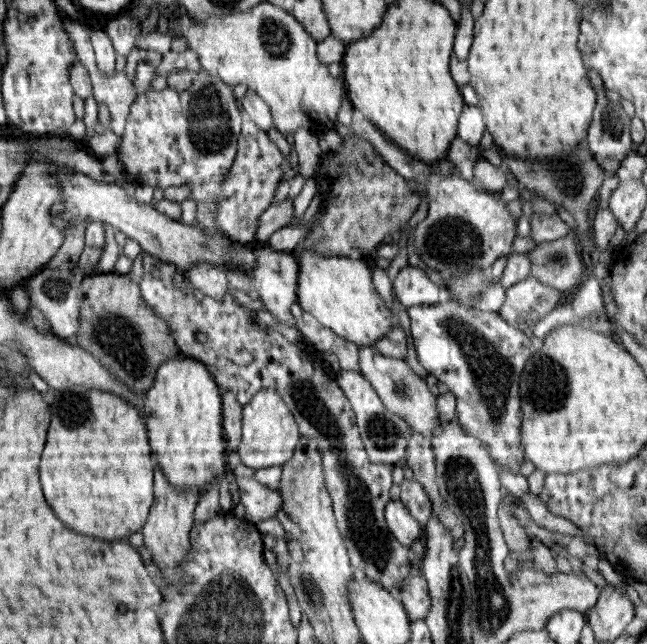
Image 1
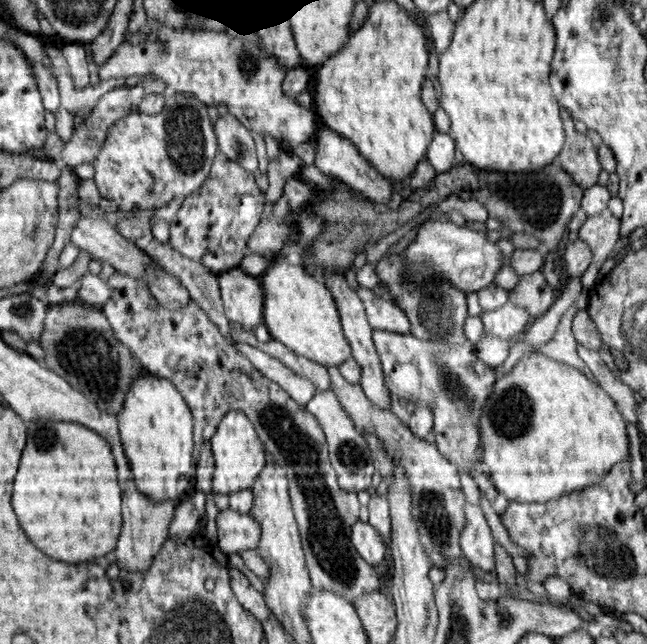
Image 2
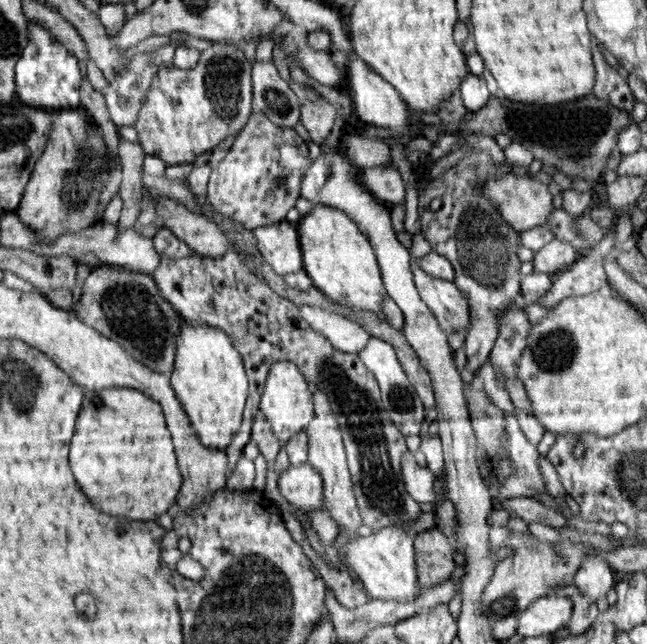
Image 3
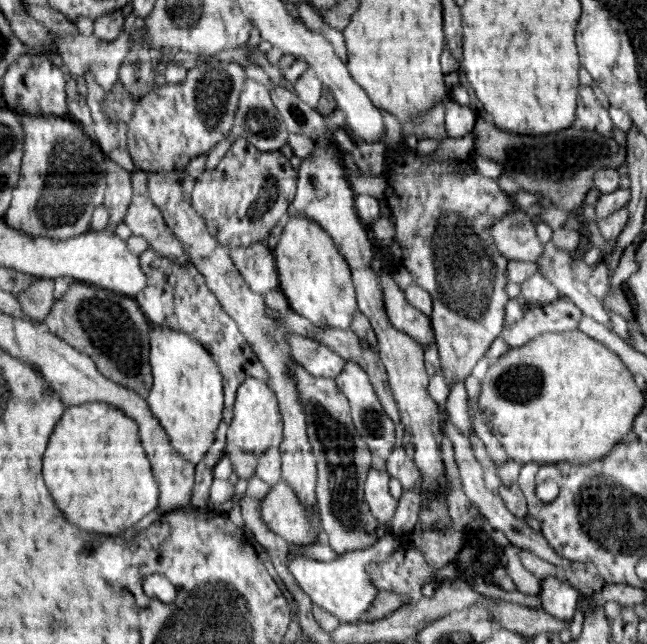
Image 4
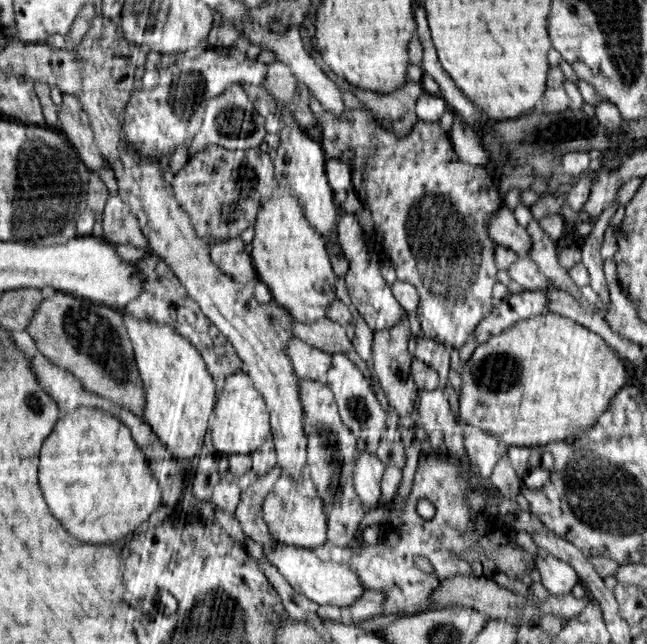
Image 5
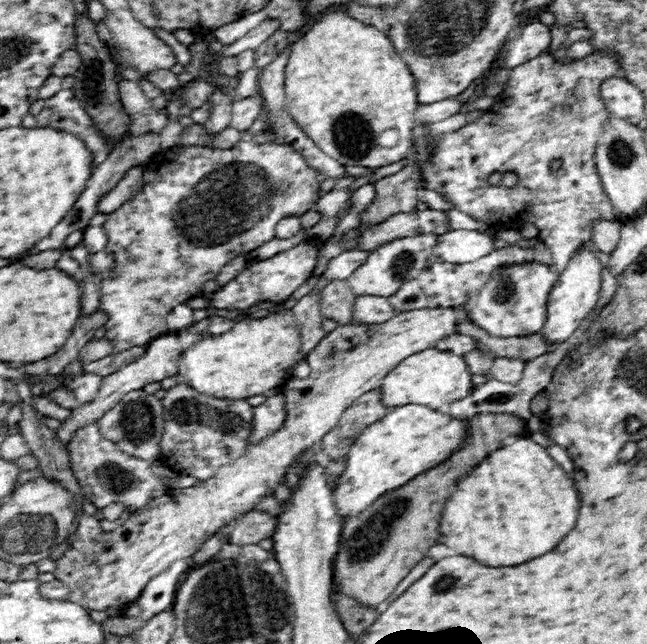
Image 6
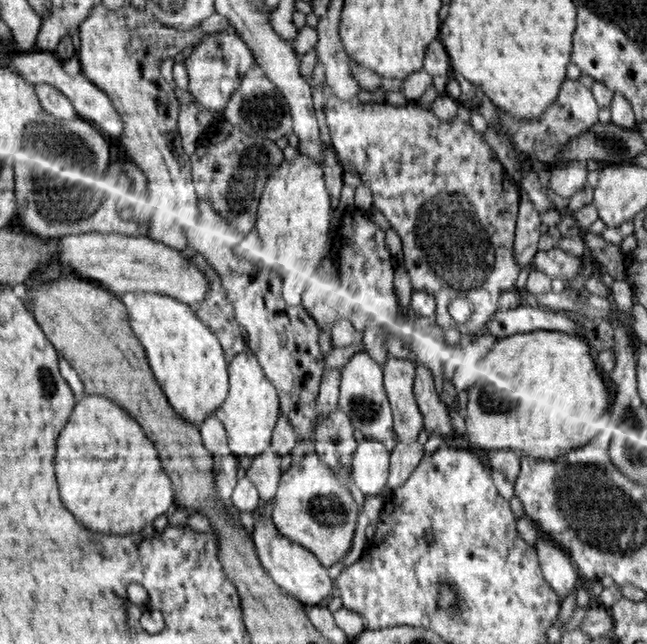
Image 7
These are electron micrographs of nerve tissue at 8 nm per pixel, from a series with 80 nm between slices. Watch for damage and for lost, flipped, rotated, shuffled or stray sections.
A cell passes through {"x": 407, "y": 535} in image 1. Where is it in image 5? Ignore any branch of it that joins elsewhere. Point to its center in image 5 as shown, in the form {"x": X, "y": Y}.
{"x": 369, "y": 470}

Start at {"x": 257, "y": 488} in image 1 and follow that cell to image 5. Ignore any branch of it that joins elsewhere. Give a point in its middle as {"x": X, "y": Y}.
{"x": 293, "y": 511}

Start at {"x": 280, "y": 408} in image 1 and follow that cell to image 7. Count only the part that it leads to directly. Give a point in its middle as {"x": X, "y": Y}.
{"x": 250, "y": 412}

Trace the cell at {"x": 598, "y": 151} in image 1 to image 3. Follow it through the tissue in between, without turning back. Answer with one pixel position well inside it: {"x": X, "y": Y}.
{"x": 611, "y": 88}

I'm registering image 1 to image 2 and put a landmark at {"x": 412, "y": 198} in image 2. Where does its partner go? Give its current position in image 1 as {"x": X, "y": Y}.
{"x": 438, "y": 170}

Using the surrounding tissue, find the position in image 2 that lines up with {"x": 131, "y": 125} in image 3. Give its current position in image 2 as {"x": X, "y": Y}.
{"x": 91, "y": 166}

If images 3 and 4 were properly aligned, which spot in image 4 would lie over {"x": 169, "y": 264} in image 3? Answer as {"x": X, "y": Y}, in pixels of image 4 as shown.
{"x": 149, "y": 281}

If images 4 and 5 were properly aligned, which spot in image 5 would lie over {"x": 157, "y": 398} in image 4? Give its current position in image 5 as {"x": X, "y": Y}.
{"x": 147, "y": 404}

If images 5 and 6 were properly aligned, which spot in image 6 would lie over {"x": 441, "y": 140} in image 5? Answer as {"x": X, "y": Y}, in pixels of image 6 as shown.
{"x": 127, "y": 219}

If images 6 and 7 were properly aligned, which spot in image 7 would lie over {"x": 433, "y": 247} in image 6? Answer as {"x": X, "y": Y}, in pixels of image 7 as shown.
{"x": 379, "y": 447}

